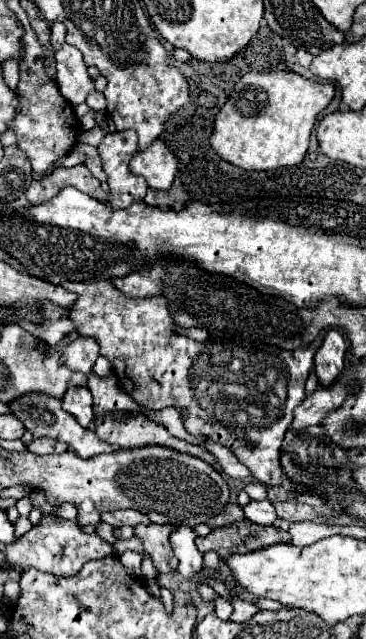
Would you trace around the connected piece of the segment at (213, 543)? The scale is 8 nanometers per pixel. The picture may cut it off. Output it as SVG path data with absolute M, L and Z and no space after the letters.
M248 519L230 523L224 527L212 529L210 535L198 537L196 547L200 553L216 551L222 561L226 561L230 555L240 551L258 551L276 543L290 543L292 537L288 531L282 531L280 527L266 527L252 523Z

